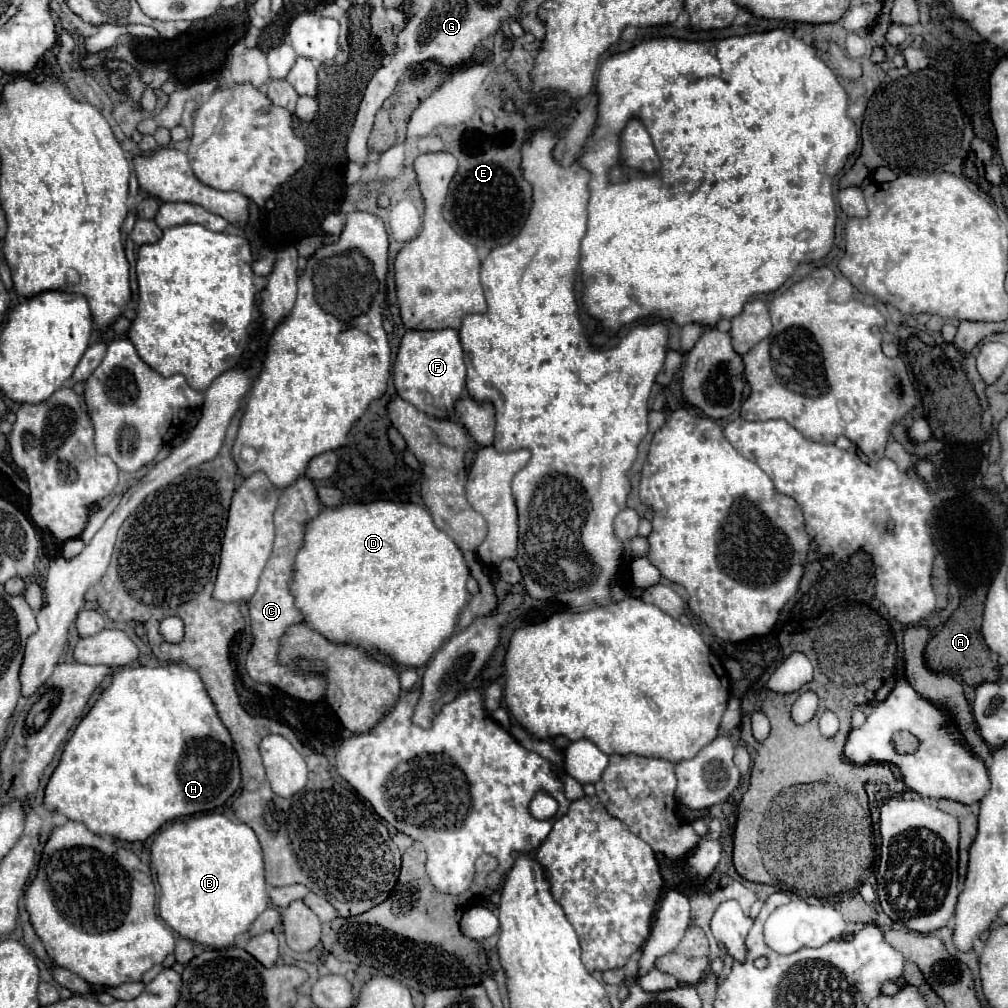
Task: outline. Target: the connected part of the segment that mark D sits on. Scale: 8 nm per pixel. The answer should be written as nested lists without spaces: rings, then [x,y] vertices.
[[[375,501],[375,503],[365,503],[365,505],[349,503],[349,505],[339,507],[337,511],[335,509],[321,511],[307,525],[305,545],[303,545],[301,553],[297,553],[297,561],[295,561],[295,569],[293,569],[293,595],[295,595],[297,607],[305,613],[305,623],[311,629],[325,633],[325,637],[333,637],[333,641],[357,641],[357,645],[361,645],[369,651],[371,649],[385,651],[401,665],[421,667],[429,661],[433,651],[437,651],[443,645],[445,637],[447,639],[451,637],[455,623],[457,623],[457,615],[467,601],[467,587],[465,587],[467,577],[469,577],[469,569],[463,559],[463,553],[457,549],[457,545],[453,543],[453,539],[447,533],[439,531],[433,525],[433,519],[425,507],[419,507],[413,503],[391,503],[391,501]]]

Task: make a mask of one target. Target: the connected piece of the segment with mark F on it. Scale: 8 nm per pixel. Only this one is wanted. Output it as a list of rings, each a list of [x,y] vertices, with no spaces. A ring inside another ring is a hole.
[[[407,331],[401,339],[395,359],[393,383],[401,399],[413,403],[417,409],[429,413],[431,417],[445,419],[465,387],[465,361],[459,331]]]

